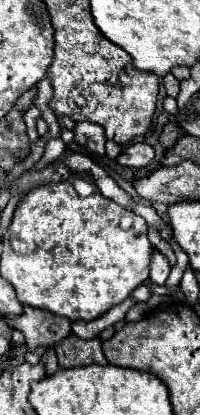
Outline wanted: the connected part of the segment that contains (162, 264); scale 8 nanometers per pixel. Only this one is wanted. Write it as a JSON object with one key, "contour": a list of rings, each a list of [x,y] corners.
{"contour":[[[155,251],[153,259],[151,259],[151,275],[149,275],[151,281],[153,281],[155,285],[165,285],[167,277],[169,277],[169,271],[171,271],[171,267],[169,267],[167,257],[161,255],[159,251]]]}

